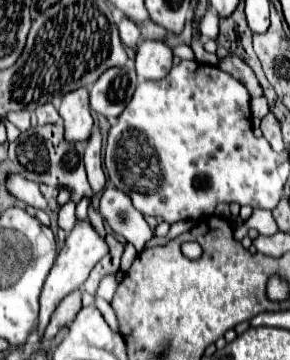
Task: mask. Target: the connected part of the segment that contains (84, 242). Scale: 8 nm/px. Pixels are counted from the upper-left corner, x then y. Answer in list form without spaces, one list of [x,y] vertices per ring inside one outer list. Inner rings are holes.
[[[79,219],[73,227],[73,231],[67,233],[67,239],[65,239],[65,247],[59,251],[57,259],[55,259],[55,265],[43,285],[43,291],[41,291],[41,311],[39,311],[39,335],[45,331],[45,325],[49,323],[55,307],[61,303],[63,297],[67,297],[69,293],[73,293],[75,289],[79,289],[85,279],[89,277],[89,271],[95,267],[95,263],[105,257],[109,253],[109,247],[105,243],[103,237],[99,237],[99,233],[93,229],[93,225],[89,223],[89,219]]]

